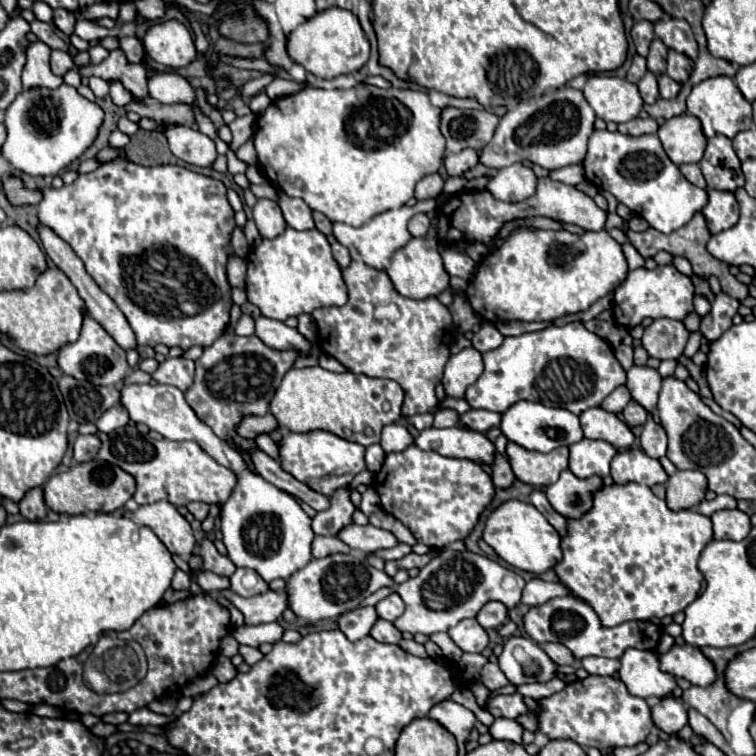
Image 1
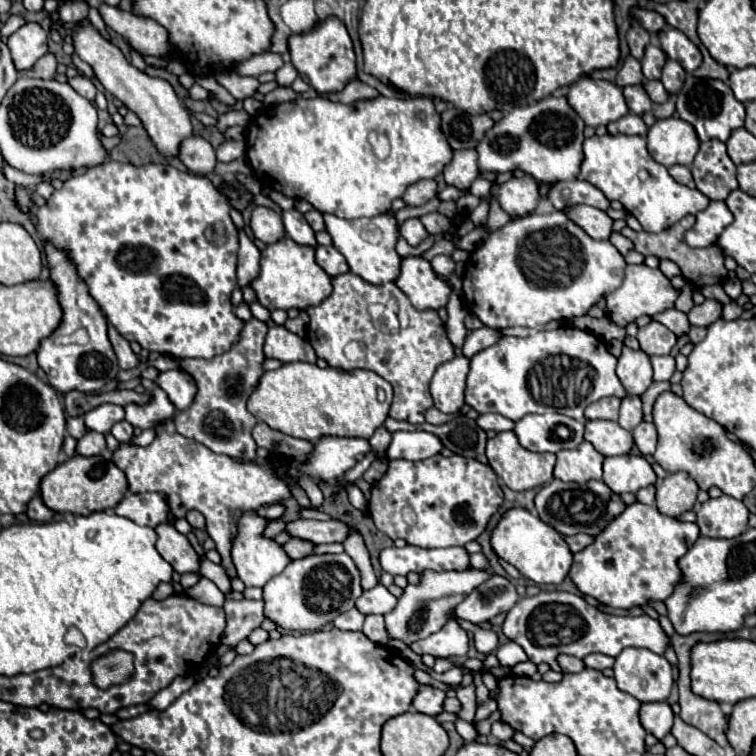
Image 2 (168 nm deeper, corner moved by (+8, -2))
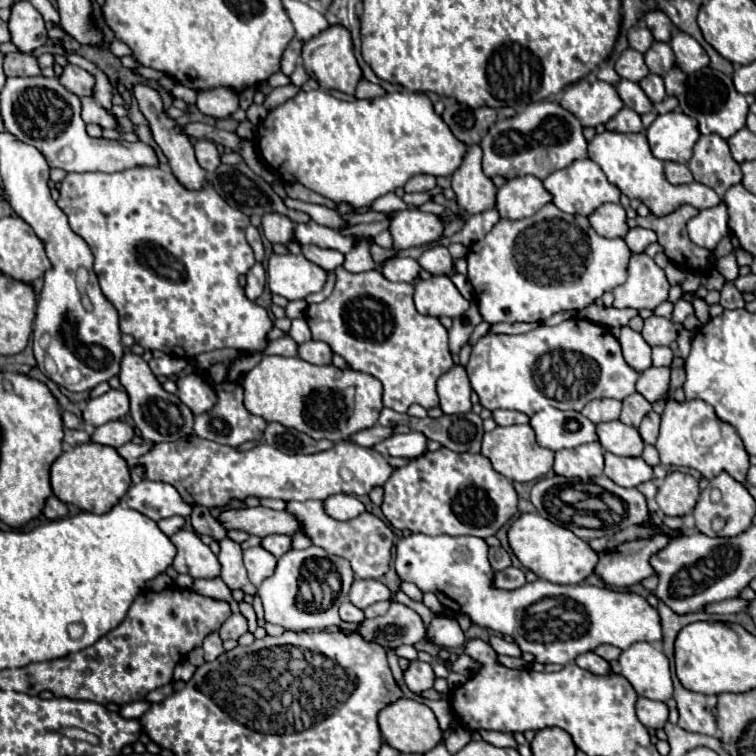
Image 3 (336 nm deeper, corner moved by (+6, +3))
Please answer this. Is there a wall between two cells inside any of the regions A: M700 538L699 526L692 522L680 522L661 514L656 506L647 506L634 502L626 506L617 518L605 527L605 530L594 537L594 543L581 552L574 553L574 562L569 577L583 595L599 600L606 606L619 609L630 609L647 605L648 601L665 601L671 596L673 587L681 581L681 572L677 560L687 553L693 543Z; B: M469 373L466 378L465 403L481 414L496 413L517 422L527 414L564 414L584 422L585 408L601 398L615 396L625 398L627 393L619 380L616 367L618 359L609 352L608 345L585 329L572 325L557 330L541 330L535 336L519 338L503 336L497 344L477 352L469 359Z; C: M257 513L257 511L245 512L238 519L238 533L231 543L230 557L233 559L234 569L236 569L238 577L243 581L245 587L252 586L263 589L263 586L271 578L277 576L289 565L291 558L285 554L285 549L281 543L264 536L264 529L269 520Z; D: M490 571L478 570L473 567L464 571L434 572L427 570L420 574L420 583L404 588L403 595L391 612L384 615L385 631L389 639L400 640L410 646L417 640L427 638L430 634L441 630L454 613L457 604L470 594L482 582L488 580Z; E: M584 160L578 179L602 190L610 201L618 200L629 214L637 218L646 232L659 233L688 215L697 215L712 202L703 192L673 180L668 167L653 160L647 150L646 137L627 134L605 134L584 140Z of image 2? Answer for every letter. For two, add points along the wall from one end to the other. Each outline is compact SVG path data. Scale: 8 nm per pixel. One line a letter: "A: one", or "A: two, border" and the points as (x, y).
A: one
B: one
C: one
D: one
E: one

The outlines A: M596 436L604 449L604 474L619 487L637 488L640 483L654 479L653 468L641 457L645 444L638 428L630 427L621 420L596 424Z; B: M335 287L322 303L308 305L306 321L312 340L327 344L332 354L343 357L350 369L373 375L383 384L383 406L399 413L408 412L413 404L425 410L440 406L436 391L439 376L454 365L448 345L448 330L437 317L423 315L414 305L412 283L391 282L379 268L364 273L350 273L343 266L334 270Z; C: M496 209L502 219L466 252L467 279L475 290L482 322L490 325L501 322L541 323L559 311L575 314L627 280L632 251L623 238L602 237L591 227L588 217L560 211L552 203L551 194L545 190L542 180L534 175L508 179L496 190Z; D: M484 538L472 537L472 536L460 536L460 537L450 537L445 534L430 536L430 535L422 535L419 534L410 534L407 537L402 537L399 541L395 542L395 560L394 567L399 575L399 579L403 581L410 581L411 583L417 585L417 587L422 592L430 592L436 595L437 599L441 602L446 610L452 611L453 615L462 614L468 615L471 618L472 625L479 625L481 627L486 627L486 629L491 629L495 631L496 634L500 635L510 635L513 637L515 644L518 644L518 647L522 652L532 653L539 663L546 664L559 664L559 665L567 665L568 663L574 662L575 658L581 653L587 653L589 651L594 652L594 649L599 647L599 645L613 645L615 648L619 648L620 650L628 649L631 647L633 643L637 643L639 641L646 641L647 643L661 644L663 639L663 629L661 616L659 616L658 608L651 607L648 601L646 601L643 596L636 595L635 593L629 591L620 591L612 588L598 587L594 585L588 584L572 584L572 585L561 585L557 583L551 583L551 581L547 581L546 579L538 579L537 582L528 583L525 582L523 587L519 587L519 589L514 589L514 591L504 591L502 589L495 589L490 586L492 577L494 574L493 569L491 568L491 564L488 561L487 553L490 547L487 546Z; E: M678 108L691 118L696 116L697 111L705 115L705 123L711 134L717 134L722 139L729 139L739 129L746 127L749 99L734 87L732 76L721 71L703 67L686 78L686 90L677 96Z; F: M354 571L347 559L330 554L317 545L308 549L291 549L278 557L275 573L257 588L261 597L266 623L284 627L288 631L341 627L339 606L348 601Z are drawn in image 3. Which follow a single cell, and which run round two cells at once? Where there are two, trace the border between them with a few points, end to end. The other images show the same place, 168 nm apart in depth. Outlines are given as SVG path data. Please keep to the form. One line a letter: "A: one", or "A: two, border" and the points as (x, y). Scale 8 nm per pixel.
A: two, border (604, 452), (622, 455), (640, 456)
B: one
C: two, border (551, 202), (547, 202), (530, 216), (518, 219), (502, 218)
D: one
E: one
F: one

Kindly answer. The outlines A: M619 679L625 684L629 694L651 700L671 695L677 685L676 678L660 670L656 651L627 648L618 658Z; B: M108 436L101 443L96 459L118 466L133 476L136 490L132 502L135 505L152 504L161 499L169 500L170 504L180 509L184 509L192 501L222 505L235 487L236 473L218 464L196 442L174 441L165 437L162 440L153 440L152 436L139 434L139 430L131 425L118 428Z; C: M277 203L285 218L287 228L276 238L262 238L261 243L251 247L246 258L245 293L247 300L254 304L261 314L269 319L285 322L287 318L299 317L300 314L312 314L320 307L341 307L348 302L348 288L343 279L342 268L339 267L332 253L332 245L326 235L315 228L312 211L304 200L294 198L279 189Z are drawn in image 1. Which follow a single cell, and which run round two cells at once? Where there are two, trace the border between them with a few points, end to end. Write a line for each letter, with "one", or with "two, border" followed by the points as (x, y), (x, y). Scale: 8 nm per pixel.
A: one
B: one
C: two, border (287, 226), (289, 225), (298, 230), (314, 227)

